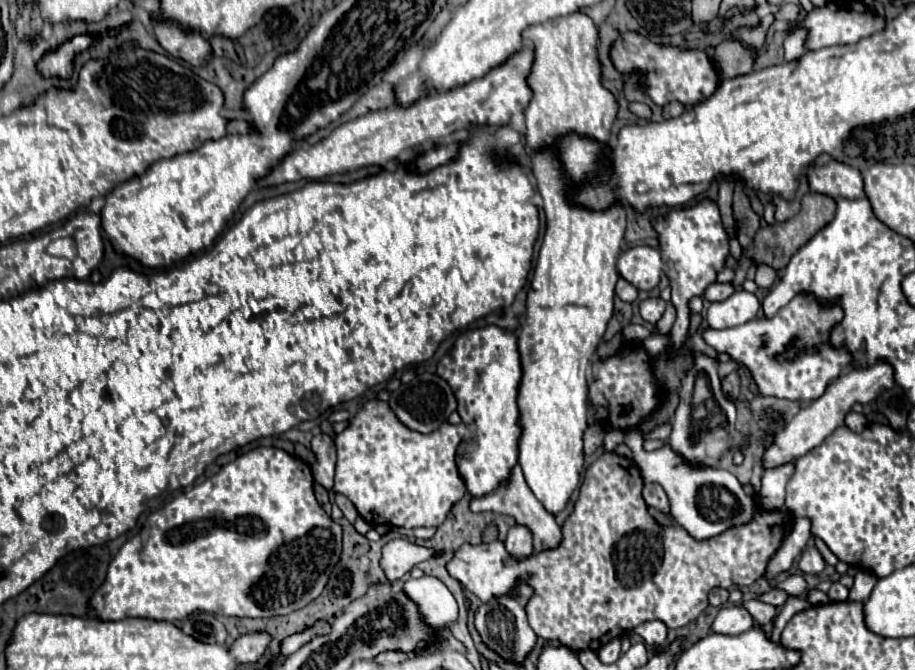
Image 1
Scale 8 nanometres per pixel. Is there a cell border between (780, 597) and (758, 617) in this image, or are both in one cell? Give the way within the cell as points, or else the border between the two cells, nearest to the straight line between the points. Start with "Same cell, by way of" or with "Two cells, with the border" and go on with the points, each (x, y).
Two cells, with the border (757, 599), (761, 602), (764, 602), (765, 604), (772, 604), (773, 606), (776, 606), (778, 609)

